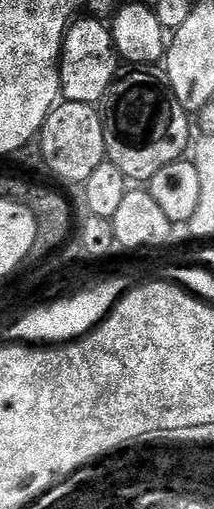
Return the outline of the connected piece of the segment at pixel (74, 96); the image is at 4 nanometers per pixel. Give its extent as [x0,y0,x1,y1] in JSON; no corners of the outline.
[58,18,120,104]

